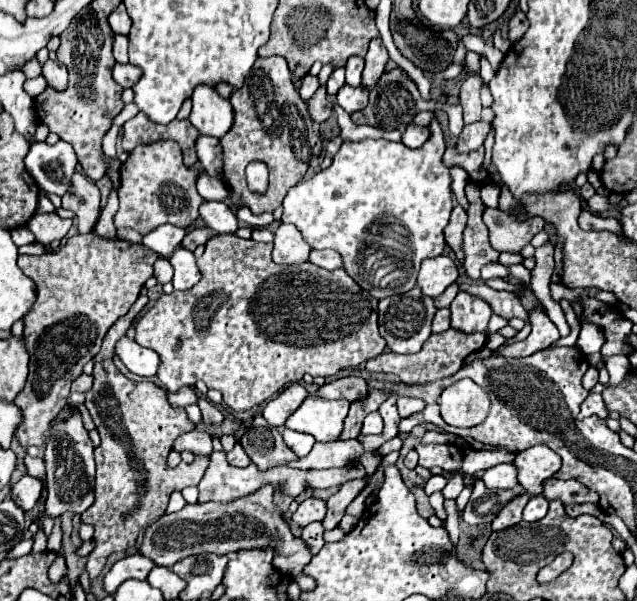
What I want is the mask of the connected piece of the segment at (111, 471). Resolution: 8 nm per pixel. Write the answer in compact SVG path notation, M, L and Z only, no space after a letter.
M140 294L130 314L122 316L106 334L100 352L94 356L94 386L86 392L86 408L92 414L96 430L100 432L100 446L94 448L96 456L96 486L94 504L82 512L82 524L94 526L96 548L90 552L86 570L90 578L98 578L106 560L114 552L124 552L136 546L138 536L150 522L156 522L166 514L168 498L176 490L186 486L198 486L208 466L206 456L196 456L192 464L180 462L176 468L166 466L166 458L172 452L174 440L192 430L186 410L174 408L166 402L166 390L150 380L134 382L126 378L114 364L114 346L118 338L126 336L134 318L146 306L148 296Z

